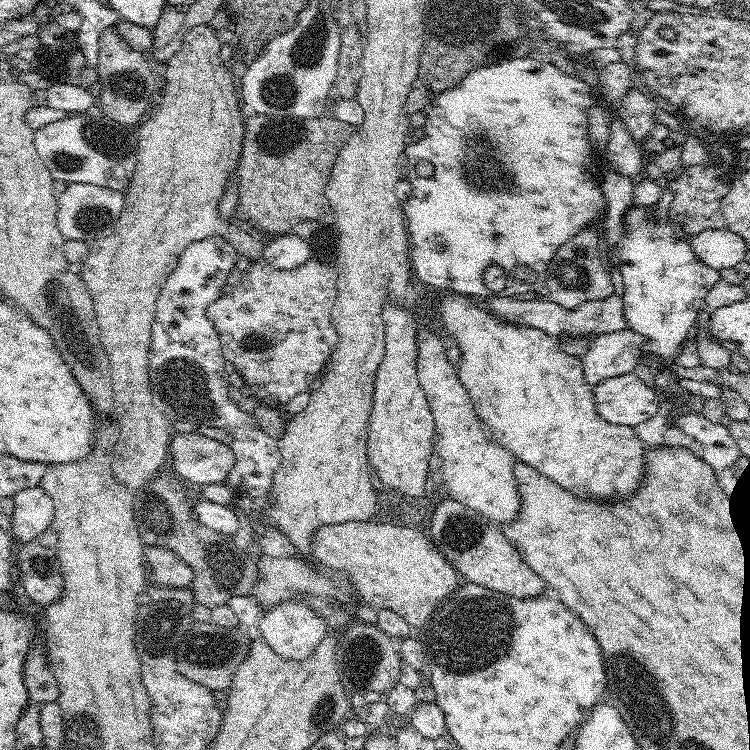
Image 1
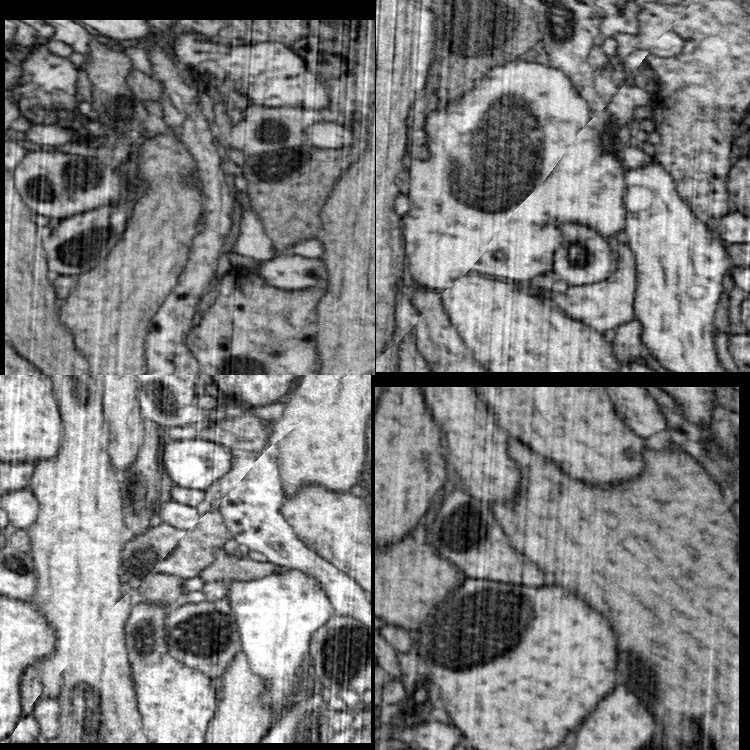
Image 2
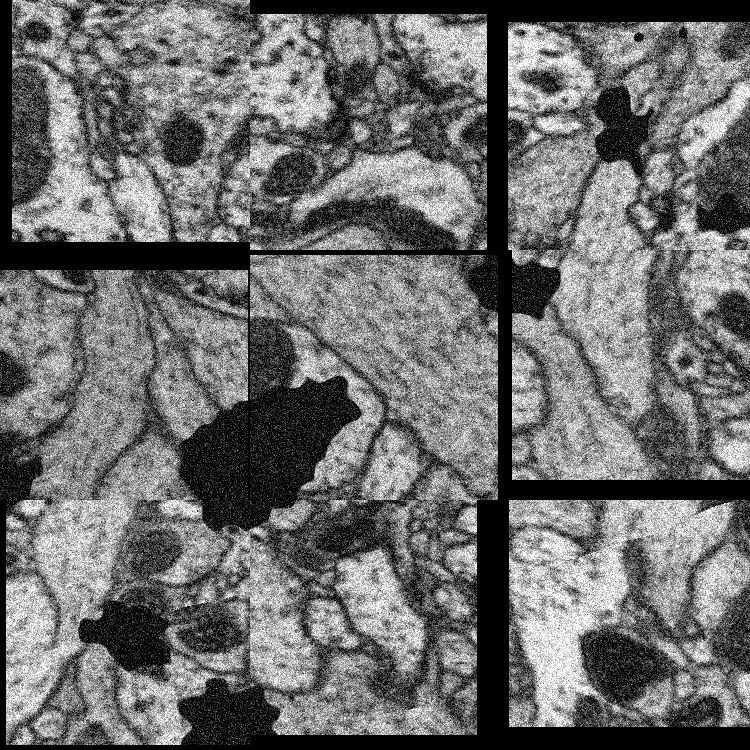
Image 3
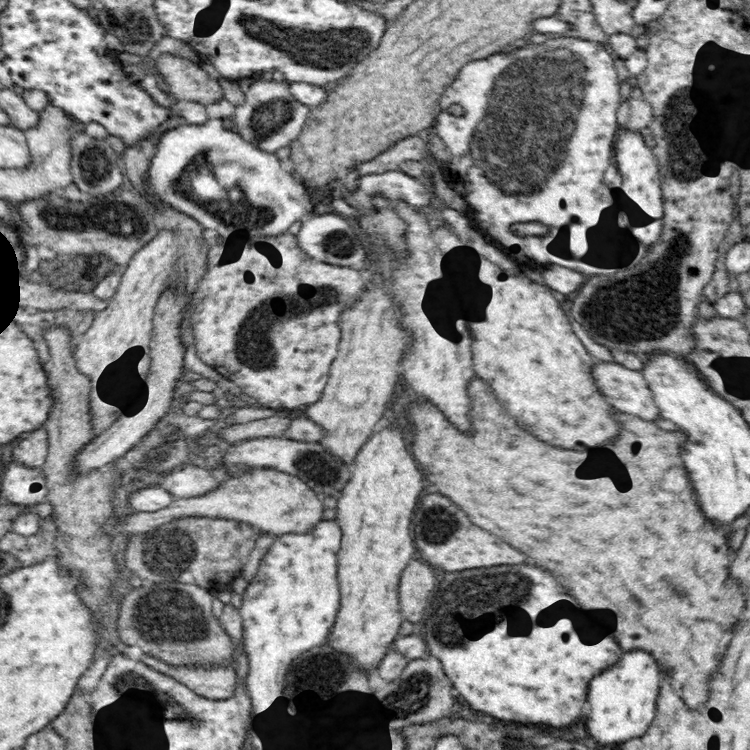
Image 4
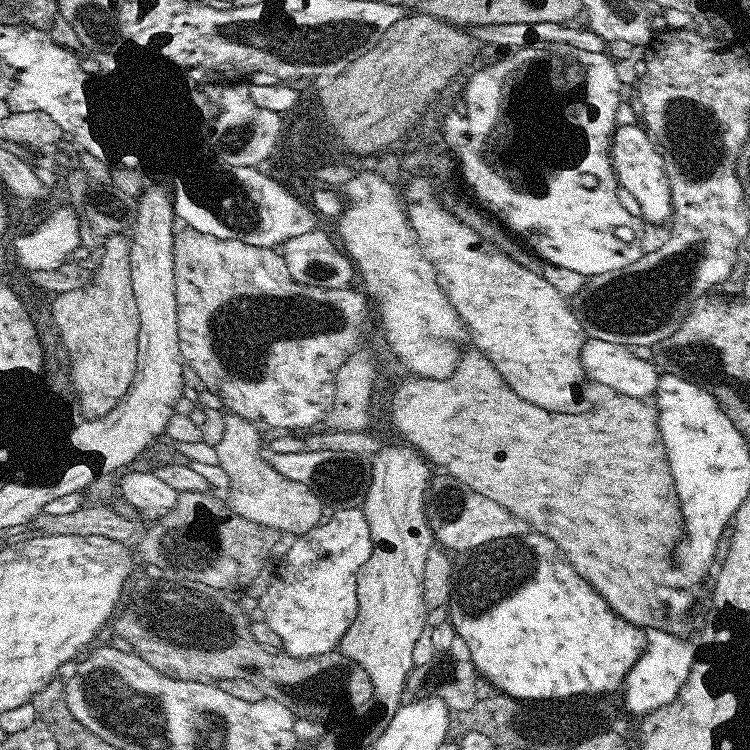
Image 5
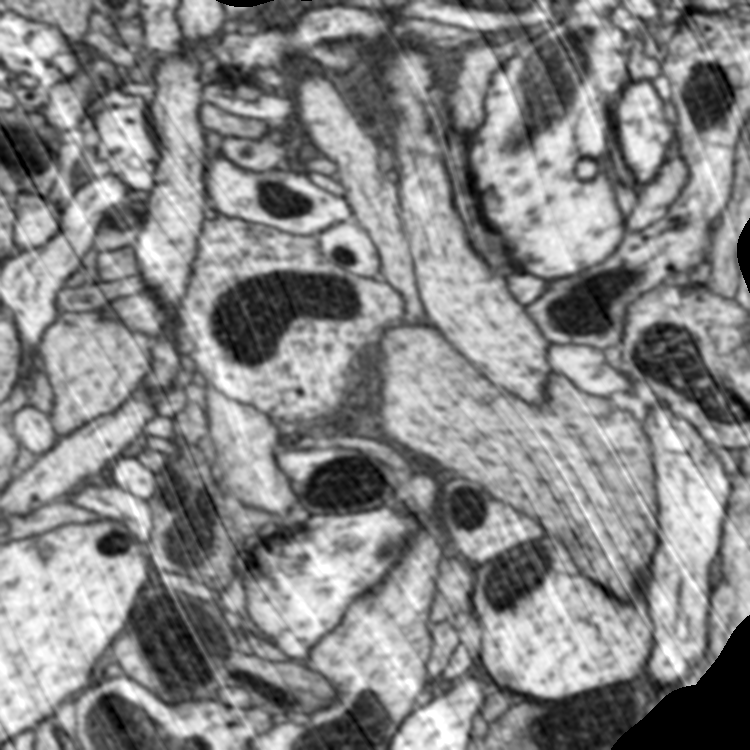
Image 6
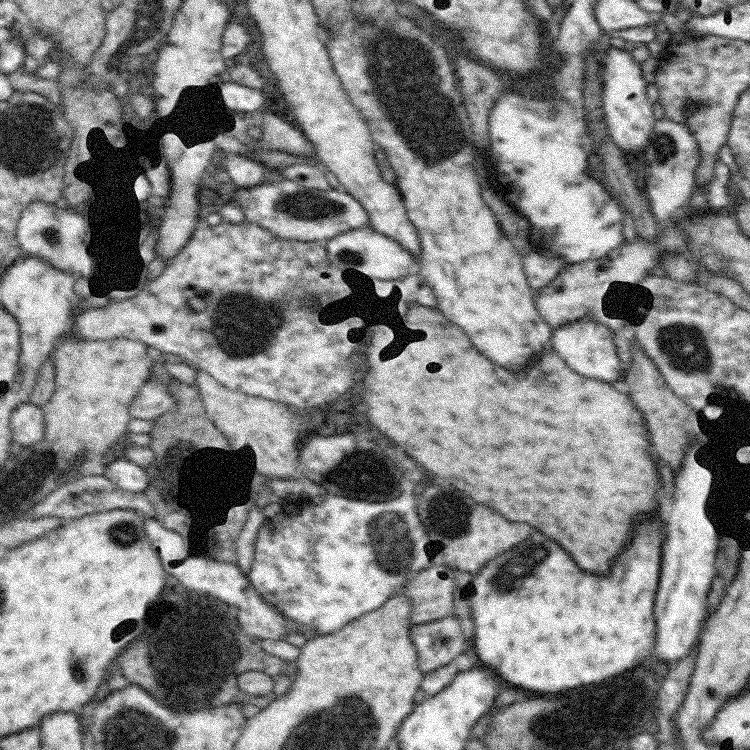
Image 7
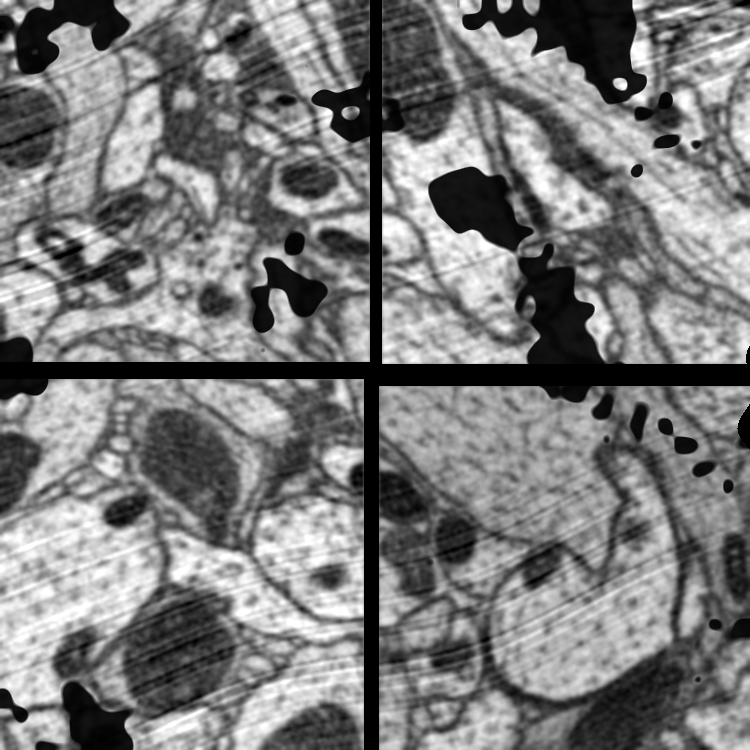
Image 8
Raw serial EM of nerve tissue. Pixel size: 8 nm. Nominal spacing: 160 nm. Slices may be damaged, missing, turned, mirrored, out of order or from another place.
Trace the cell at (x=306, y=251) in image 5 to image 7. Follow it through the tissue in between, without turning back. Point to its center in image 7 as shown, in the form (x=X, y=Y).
(x=365, y=252)

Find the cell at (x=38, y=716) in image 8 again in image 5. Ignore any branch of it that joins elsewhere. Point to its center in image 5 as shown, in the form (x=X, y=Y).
(x=38, y=740)

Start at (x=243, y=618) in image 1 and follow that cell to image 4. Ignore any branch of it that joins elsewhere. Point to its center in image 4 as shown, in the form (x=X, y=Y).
(x=293, y=604)

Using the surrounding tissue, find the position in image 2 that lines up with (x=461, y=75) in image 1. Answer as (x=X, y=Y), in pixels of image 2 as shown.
(x=476, y=87)

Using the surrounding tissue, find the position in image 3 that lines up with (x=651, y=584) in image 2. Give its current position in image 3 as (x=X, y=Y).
(x=401, y=346)

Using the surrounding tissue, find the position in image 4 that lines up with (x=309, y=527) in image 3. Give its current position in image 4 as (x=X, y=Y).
(x=593, y=298)

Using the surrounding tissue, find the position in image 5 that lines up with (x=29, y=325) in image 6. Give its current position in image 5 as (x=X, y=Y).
(x=41, y=308)

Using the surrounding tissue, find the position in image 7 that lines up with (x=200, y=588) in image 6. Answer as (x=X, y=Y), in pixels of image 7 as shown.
(x=207, y=579)

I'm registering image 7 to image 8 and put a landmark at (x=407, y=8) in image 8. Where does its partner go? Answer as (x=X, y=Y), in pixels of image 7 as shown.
(x=419, y=36)

